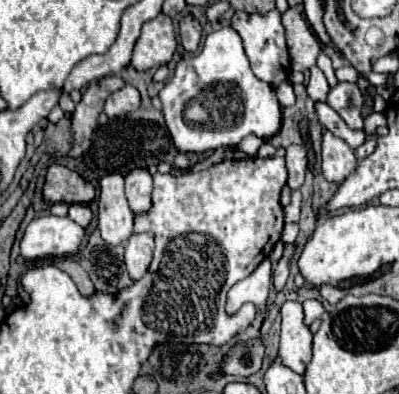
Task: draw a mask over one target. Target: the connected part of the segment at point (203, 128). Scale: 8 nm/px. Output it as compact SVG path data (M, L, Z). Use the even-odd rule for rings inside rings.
M231 26L211 32L205 38L203 50L199 54L187 60L181 60L175 68L173 78L159 92L159 98L163 102L163 116L165 116L171 140L179 152L201 154L205 150L217 150L221 146L239 144L247 134L257 134L259 138L267 140L273 134L277 134L281 128L281 104L275 96L275 90L253 74L243 50L243 42ZM221 98L229 100L227 110L221 110Z

